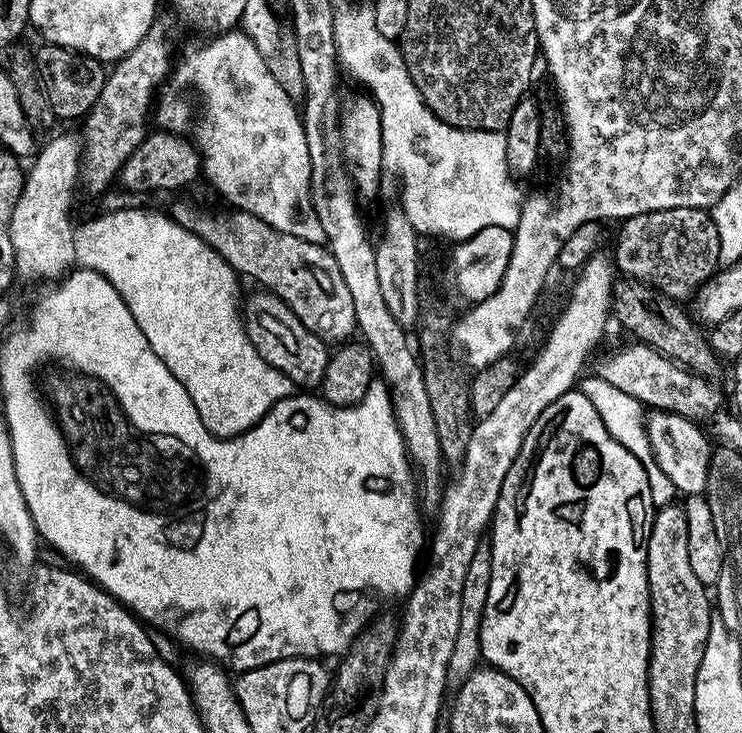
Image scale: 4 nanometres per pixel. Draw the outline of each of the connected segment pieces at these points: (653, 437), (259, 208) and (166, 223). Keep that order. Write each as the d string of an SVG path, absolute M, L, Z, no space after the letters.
M652 410L646 416L646 429L649 436L650 450L653 461L661 468L662 474L673 483L675 491L685 496L704 496L708 486L708 467L712 465L713 449L710 445L709 437L700 429L701 425L694 420L688 420L684 416L679 416L676 412L662 412Z
M233 30L230 32L221 32L213 35L209 44L204 44L201 48L196 48L193 52L188 52L184 56L184 61L177 63L173 67L166 83L163 85L162 91L158 96L158 103L154 108L154 120L156 120L161 129L170 133L189 134L192 132L191 139L194 141L195 147L198 149L202 157L202 176L208 179L222 195L228 196L228 200L233 209L241 212L249 212L258 218L265 220L268 225L275 228L277 232L291 231L293 236L309 240L312 244L319 244L325 239L324 230L320 225L320 219L316 213L316 207L312 203L312 167L310 166L310 149L306 147L306 134L304 133L304 122L302 119L301 109L298 107L297 101L291 100L286 94L286 90L282 90L282 86L278 86L278 78L274 78L274 74L270 74L270 66L262 58L262 54L258 50L258 46L254 46L254 42L247 36L243 30Z
M120 208L117 212L108 212L105 216L98 217L85 232L83 229L82 235L79 237L76 245L76 264L80 268L90 269L91 272L101 272L110 282L110 286L114 286L114 290L118 290L118 294L126 302L130 314L134 314L134 322L138 322L142 334L146 334L146 342L150 342L154 354L158 354L158 358L162 358L162 362L170 370L170 374L174 374L174 378L178 378L178 382L182 382L186 394L190 394L190 402L194 402L194 410L198 410L198 418L202 418L202 422L213 436L221 438L240 436L246 429L253 428L279 400L285 400L288 396L293 395L294 385L278 370L274 370L274 366L270 366L260 357L258 350L254 350L254 346L246 334L238 300L236 304L237 272L221 256L218 256L205 240L201 240L191 228L184 228L178 221L173 220L171 215L164 213L163 216L162 213L151 212L148 208Z

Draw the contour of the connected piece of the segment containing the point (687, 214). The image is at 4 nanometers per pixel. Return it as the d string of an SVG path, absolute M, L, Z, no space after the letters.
M667 208L666 210L658 210L657 212L647 212L646 214L638 214L632 216L629 220L623 221L619 225L620 233L616 236L616 252L614 251L614 268L621 277L629 280L637 280L643 284L647 284L649 288L654 288L664 296L670 297L677 302L684 302L688 295L695 293L701 286L709 283L716 276L718 269L721 267L719 262L719 236L718 227L712 221L711 211L703 208Z

